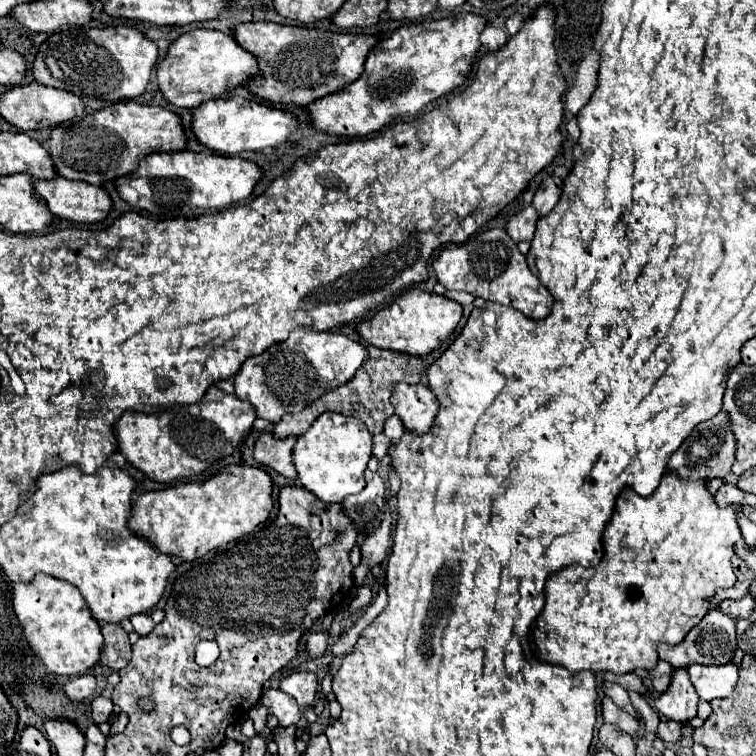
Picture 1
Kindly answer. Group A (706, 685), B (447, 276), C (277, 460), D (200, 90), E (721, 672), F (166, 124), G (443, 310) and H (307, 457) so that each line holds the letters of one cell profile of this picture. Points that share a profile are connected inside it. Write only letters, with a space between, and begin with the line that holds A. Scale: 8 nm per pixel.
A E
B
C
D
F
G
H

